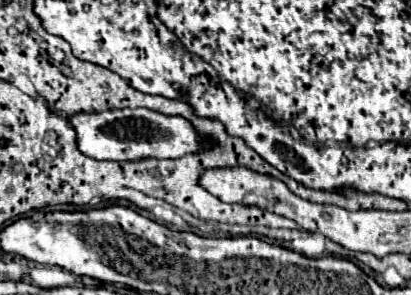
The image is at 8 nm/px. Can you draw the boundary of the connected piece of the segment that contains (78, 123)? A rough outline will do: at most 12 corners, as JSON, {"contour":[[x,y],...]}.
{"contour":[[154,109],[70,115],[92,159],[178,159],[216,147]]}

